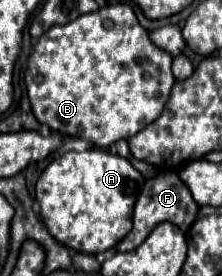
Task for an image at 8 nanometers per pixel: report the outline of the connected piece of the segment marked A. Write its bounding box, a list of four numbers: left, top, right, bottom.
[35,149,143,255]

